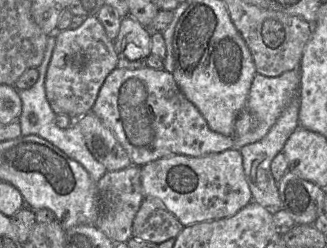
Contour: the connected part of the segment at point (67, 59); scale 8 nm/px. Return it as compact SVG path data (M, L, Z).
M96 16L87 17L75 30L58 31L45 78L46 98L53 112L75 120L91 112L100 88L107 76L117 68L118 60L114 41L108 38Z

